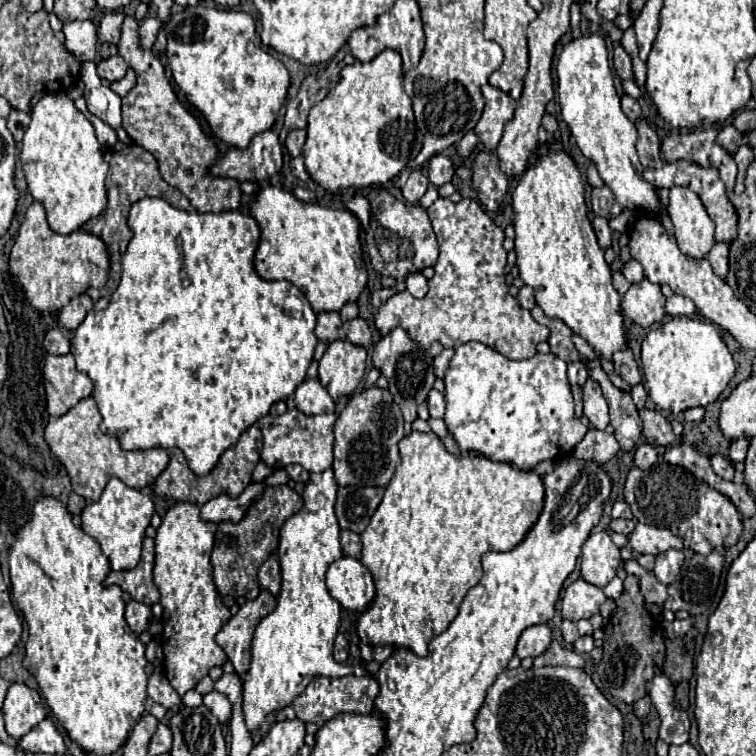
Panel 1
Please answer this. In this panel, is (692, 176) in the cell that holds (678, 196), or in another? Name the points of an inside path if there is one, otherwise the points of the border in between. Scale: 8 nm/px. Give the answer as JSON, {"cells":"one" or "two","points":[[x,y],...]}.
{"cells":"two","points":[[669,189],[674,186],[688,187],[699,195],[699,199],[703,202],[709,217],[711,217],[716,225],[714,232],[716,242]]}

